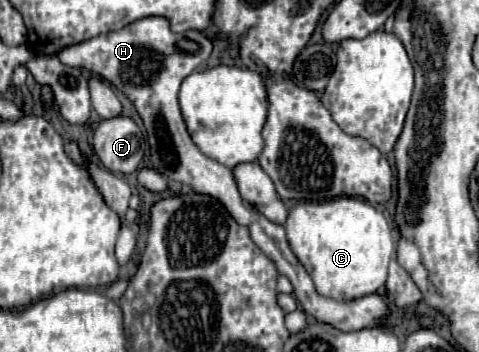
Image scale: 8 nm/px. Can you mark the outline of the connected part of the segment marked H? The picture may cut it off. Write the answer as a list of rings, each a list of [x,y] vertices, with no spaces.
[[[146,17],[126,25],[120,31],[104,33],[90,41],[70,45],[58,53],[58,59],[64,65],[86,69],[94,75],[100,75],[132,101],[138,115],[142,117],[148,135],[154,169],[172,181],[190,185],[196,193],[206,193],[214,197],[218,203],[226,207],[226,211],[234,217],[234,221],[248,227],[252,241],[262,249],[262,253],[266,253],[266,257],[270,257],[270,261],[274,261],[276,269],[290,279],[294,287],[294,297],[298,299],[298,305],[304,309],[304,313],[340,331],[358,331],[376,325],[378,321],[382,321],[382,317],[388,311],[386,299],[382,295],[366,295],[354,301],[336,301],[318,295],[310,275],[300,265],[300,261],[296,259],[296,255],[292,253],[286,241],[284,225],[272,223],[262,213],[258,213],[256,207],[244,201],[238,193],[232,171],[220,165],[218,161],[206,157],[204,153],[200,153],[200,149],[190,139],[190,133],[184,125],[180,105],[178,105],[178,89],[182,79],[188,77],[192,71],[196,71],[200,65],[204,65],[210,53],[212,53],[212,41],[204,33],[200,31],[172,33],[168,19]]]

